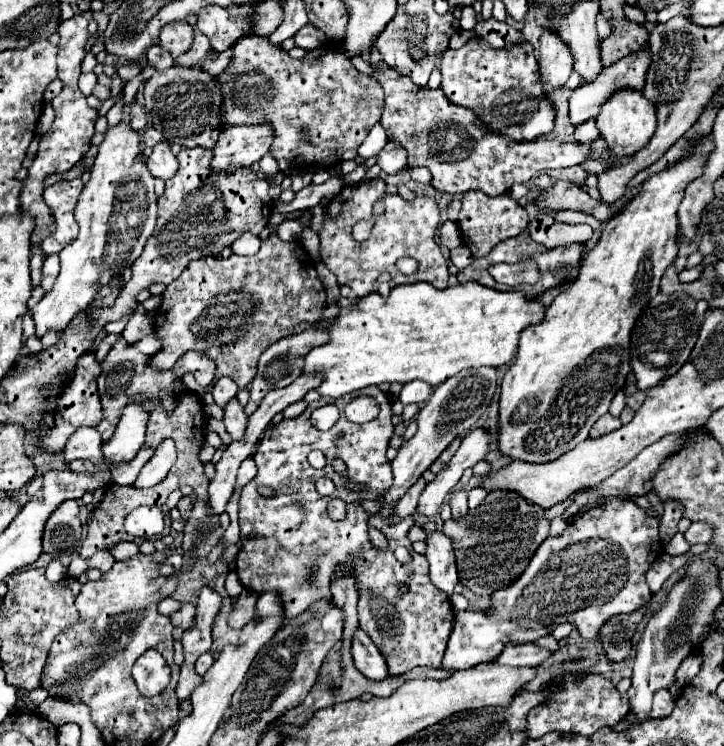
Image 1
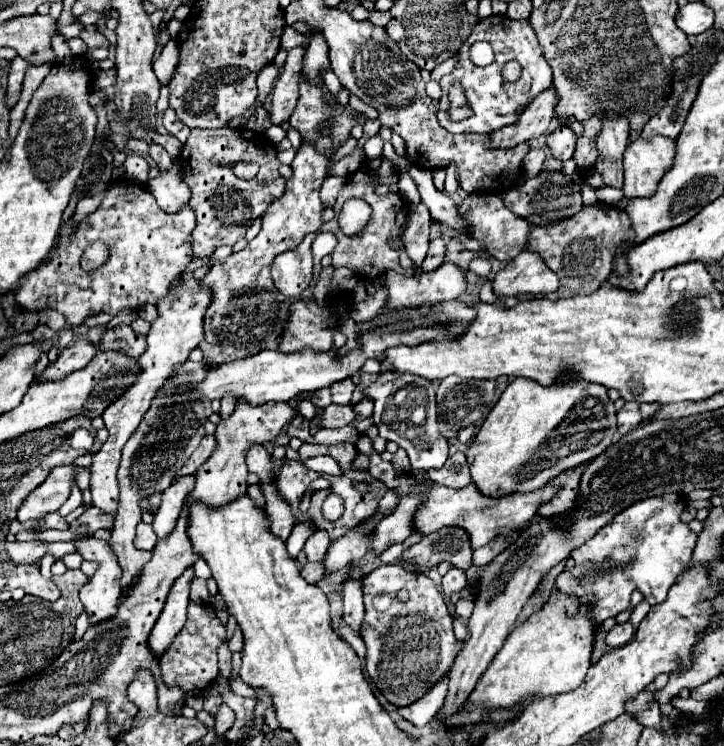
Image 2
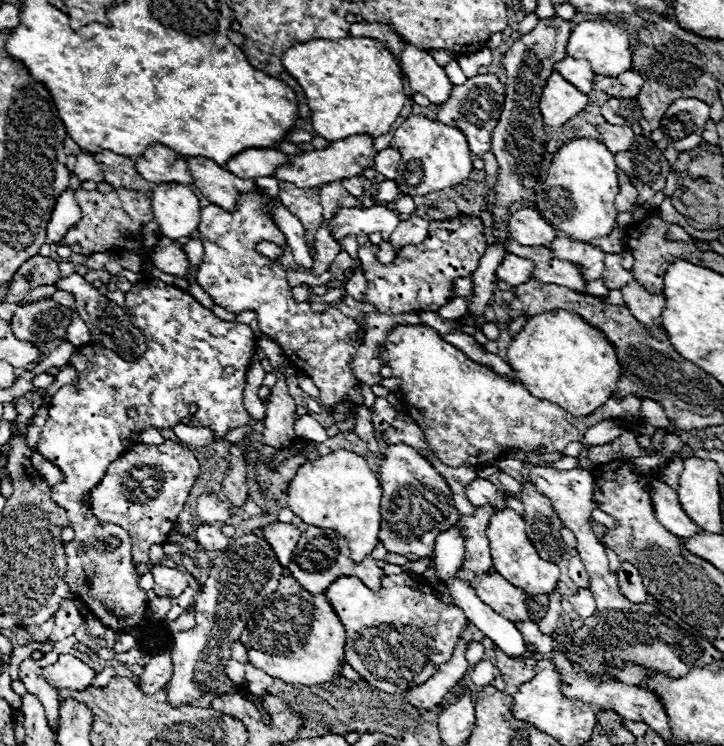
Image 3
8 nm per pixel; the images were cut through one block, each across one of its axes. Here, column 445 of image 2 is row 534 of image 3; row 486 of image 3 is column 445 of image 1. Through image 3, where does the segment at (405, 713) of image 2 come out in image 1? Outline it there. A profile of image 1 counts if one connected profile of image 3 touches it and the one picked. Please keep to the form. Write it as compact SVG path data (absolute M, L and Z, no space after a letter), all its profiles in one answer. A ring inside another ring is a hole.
M614 498L614 502L594 508L590 510L590 514L582 514L582 518L576 518L568 524L562 536L548 536L534 552L534 558L530 560L526 570L510 586L500 588L490 596L490 612L456 612L442 668L466 670L482 662L494 662L508 644L516 646L534 642L546 634L552 634L554 626L564 622L574 624L582 638L594 640L608 620L618 614L632 614L650 602L652 592L646 582L646 572L650 564L660 558L660 550L662 544L658 538L658 518L650 516L632 500Z

